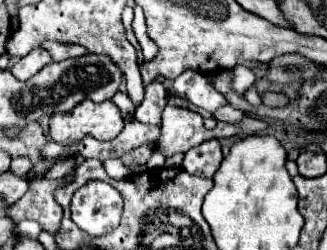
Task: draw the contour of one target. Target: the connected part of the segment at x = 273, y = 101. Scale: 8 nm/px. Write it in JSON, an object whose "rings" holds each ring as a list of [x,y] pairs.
{"rings":[[[264,93],[262,103],[268,107],[286,107],[290,103],[290,99],[282,93]]]}

